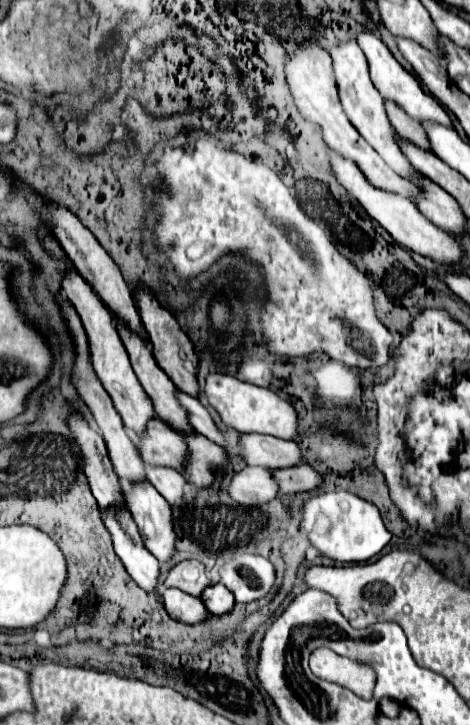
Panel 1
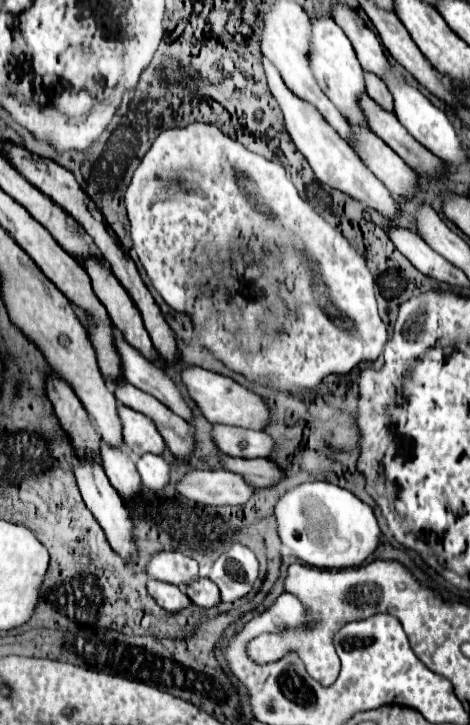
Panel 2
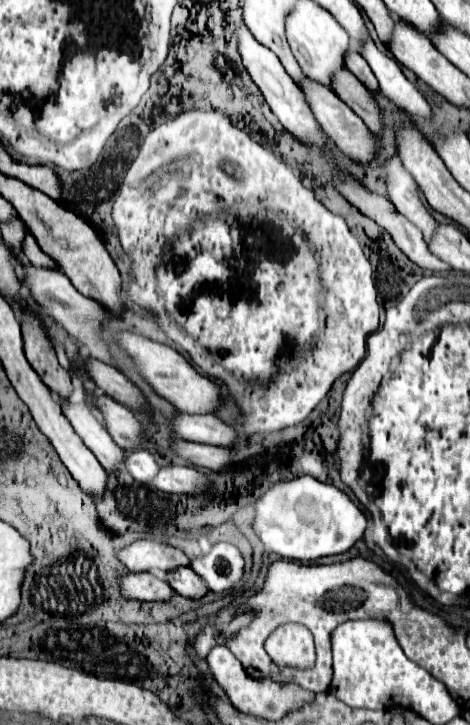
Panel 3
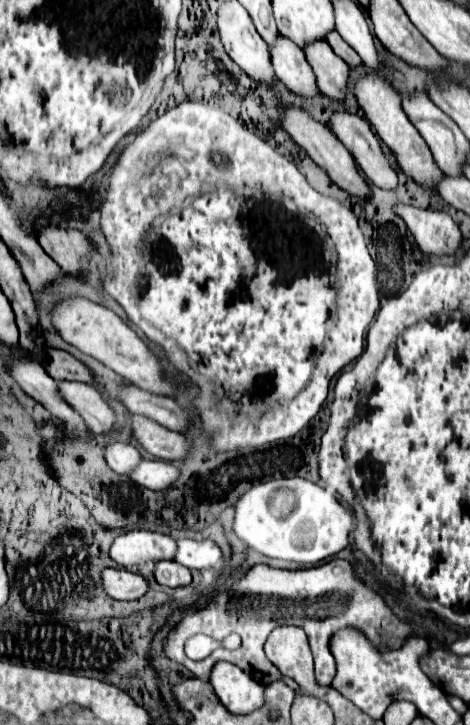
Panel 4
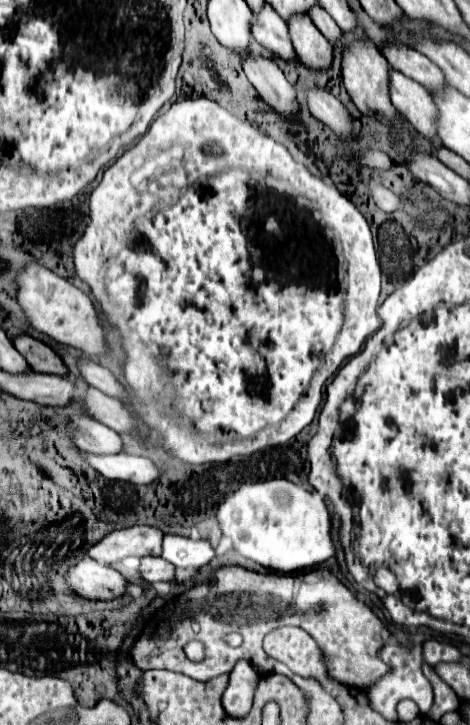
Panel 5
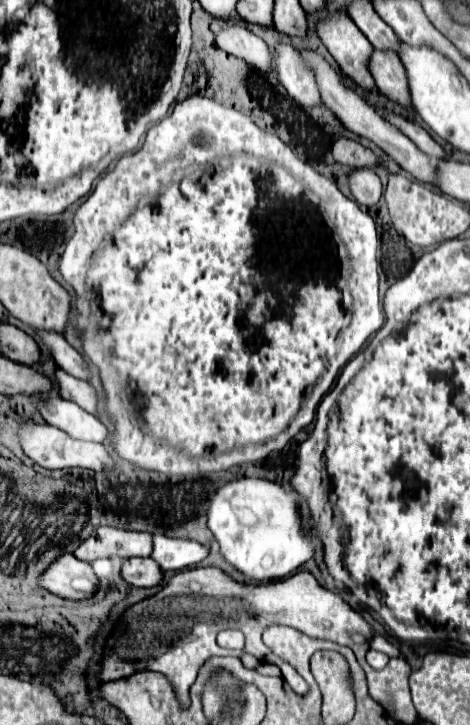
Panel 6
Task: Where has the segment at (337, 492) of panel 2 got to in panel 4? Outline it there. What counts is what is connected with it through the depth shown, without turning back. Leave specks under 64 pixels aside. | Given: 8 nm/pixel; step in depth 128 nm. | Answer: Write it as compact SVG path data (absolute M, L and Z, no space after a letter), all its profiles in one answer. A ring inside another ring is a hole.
M270 478L253 484L236 502L234 532L252 550L280 560L316 564L348 546L354 518L338 498L304 478Z

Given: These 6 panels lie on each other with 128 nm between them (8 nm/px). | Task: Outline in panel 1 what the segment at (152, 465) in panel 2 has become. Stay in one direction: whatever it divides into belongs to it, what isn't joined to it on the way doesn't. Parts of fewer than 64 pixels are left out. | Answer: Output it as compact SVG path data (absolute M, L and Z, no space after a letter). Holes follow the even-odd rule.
M148 468L146 478L168 500L170 506L178 506L182 502L186 480L180 472L172 468Z

